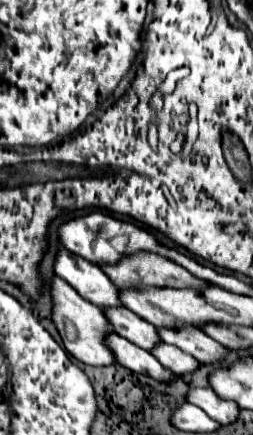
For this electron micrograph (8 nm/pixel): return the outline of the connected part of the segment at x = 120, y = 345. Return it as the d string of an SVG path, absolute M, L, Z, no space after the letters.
M112 332L106 338L106 346L112 350L116 362L122 364L124 368L132 370L132 372L148 374L148 376L152 376L160 382L168 382L168 380L172 380L172 376L176 376L174 372L166 370L150 352L144 352L144 350L136 348L136 344L128 342L126 338L118 336L116 332Z

